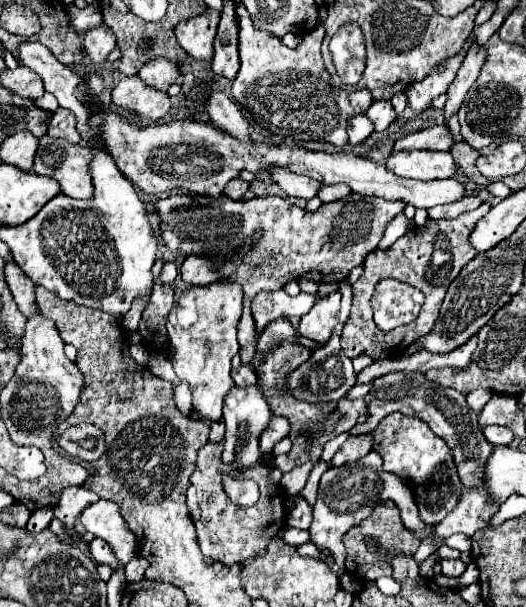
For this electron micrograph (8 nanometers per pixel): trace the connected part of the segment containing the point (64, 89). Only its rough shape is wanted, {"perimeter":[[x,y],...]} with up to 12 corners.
{"perimeter":[[40,43],[18,45],[18,63],[38,73],[60,107],[74,111],[82,145],[96,131],[74,97],[80,77]]}

